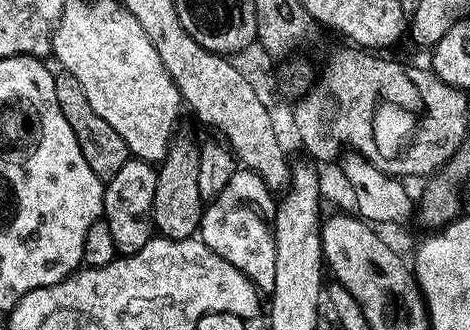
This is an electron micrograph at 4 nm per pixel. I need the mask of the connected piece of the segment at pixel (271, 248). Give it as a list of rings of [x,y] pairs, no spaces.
[[[237,170],[215,200],[204,207],[197,233],[198,239],[209,246],[209,250],[225,258],[225,262],[237,266],[237,270],[247,276],[263,294],[270,294],[277,278],[275,237],[272,225],[268,221],[266,224],[255,208],[265,207],[271,199],[272,193],[261,177],[250,171]]]

